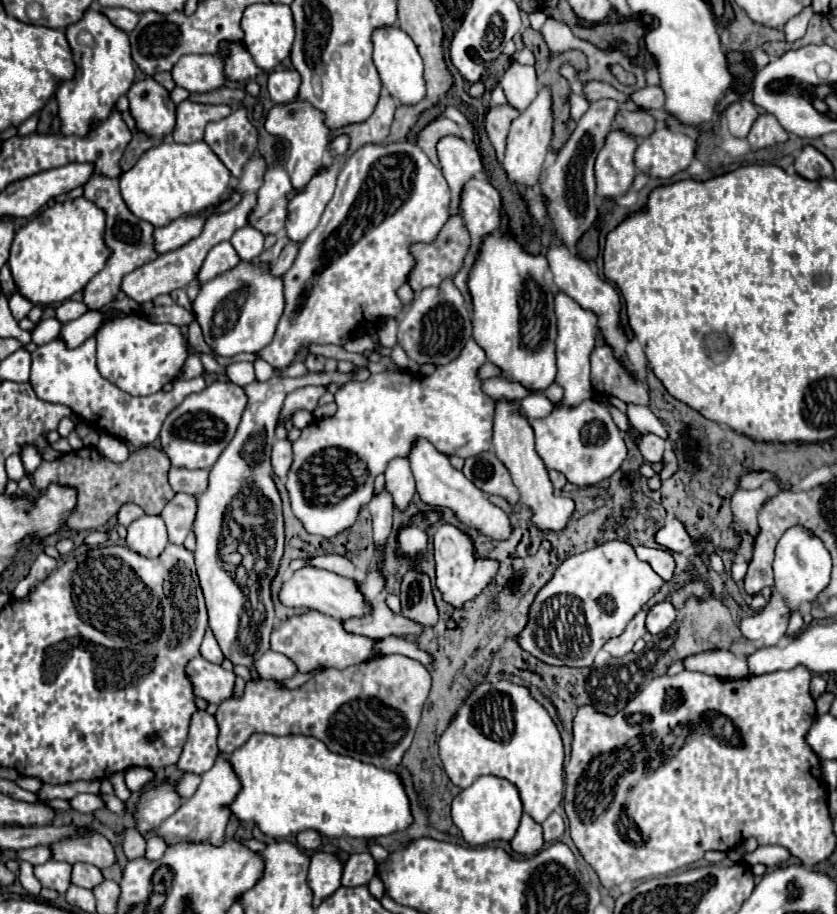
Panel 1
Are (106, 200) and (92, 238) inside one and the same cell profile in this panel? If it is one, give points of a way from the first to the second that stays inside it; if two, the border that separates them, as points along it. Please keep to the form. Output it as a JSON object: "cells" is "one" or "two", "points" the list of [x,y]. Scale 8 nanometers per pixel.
{"cells":"two","points":[[81,294],[84,287],[104,268],[111,253],[104,243],[105,213],[84,196]]}

